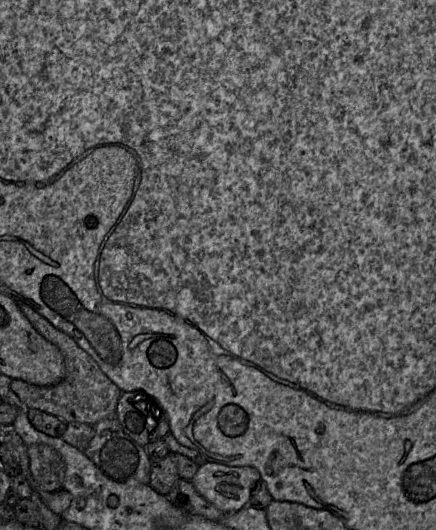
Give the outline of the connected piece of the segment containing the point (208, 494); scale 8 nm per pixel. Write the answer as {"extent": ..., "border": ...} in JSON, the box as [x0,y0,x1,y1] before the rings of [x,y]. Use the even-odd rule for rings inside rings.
{"extent":[191,461,260,514],"border":[[[205,461],[191,482],[204,499],[228,514],[249,504],[252,491],[260,480],[260,473],[254,467],[230,467]]]}

